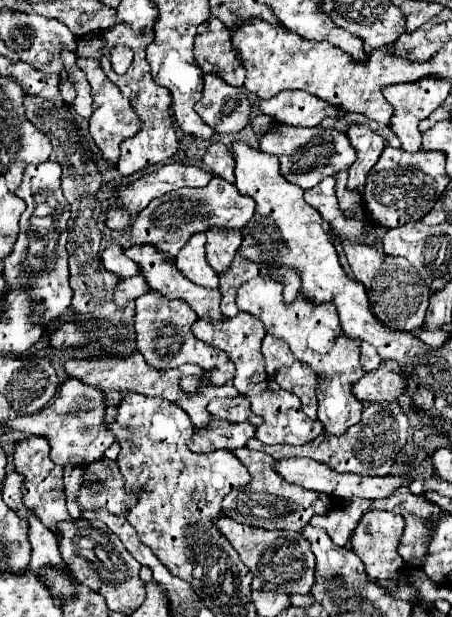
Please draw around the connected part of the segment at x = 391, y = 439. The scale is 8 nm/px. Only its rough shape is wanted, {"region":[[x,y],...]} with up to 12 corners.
{"region":[[397,403],[363,409],[341,437],[247,447],[273,459],[308,457],[339,473],[389,475],[407,445]]}

